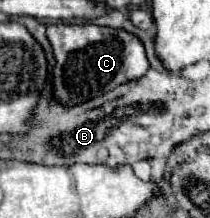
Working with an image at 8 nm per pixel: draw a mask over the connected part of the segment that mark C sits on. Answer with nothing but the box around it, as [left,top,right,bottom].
[47,24,149,106]

